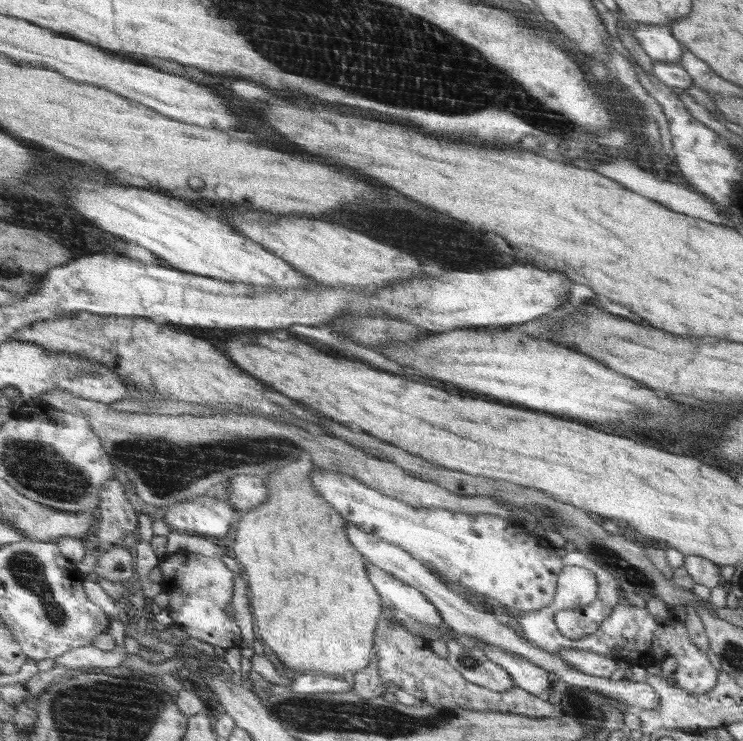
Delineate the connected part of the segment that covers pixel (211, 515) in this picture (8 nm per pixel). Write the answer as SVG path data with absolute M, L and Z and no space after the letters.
M202 495L184 504L168 505L160 518L172 531L225 538L238 515L228 500Z

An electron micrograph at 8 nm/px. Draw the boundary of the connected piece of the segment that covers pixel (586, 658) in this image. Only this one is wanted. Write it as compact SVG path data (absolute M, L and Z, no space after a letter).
M563 648L554 654L560 655L567 665L595 677L610 679L620 675L617 660L595 652L578 648Z

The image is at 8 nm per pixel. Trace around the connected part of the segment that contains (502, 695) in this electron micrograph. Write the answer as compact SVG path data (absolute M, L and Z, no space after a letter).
M387 617L380 618L380 628L375 634L375 653L378 660L377 669L381 681L385 686L390 682L395 684L400 690L412 694L428 704L437 704L439 701L447 701L456 704L464 710L476 710L478 712L496 711L522 716L529 716L532 719L542 719L544 717L563 717L561 706L556 706L548 702L548 699L529 693L523 688L514 686L504 692L494 691L474 684L464 678L448 659L441 658L434 653L428 644L418 635L410 633L404 626L391 623Z

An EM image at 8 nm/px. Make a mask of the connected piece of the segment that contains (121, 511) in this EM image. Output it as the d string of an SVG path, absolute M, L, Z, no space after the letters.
M111 478L101 492L102 521L94 530L94 548L91 554L86 554L84 560L77 562L78 568L84 574L94 572L97 560L110 546L122 545L140 527L138 513L126 498L126 487L118 480Z

